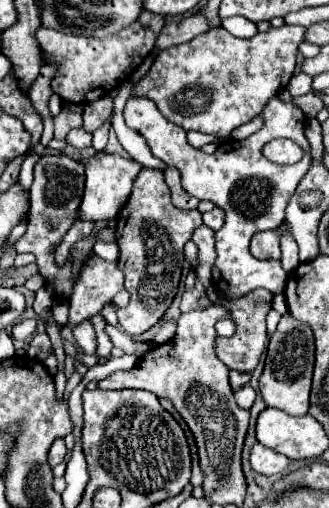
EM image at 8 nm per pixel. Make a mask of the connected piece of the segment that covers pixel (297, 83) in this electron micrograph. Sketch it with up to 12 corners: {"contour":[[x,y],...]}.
{"contour":[[294,75],[288,83],[292,97],[306,95],[312,89],[312,77]]}

